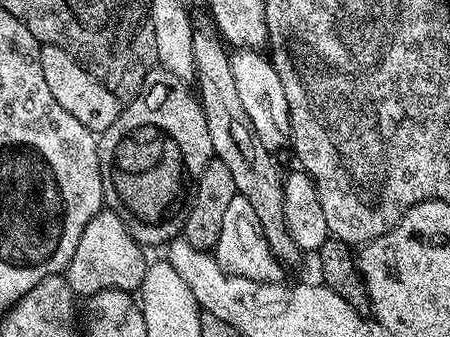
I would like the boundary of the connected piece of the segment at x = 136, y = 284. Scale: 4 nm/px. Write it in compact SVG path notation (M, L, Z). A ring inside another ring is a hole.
M102 210L86 222L82 238L74 249L74 258L70 258L66 269L66 279L73 296L87 298L102 290L122 290L135 293L143 285L143 278L150 265L144 257L145 249L132 237L130 230L118 218L118 214Z

